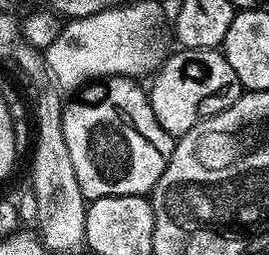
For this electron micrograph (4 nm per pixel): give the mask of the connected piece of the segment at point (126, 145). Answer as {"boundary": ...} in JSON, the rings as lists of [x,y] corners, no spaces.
{"boundary":[[[108,75],[82,88],[83,99],[75,99],[63,108],[65,144],[69,147],[77,182],[87,201],[114,195],[147,195],[155,188],[165,165],[169,165],[176,140],[157,121],[150,94],[144,84],[129,75]]]}

